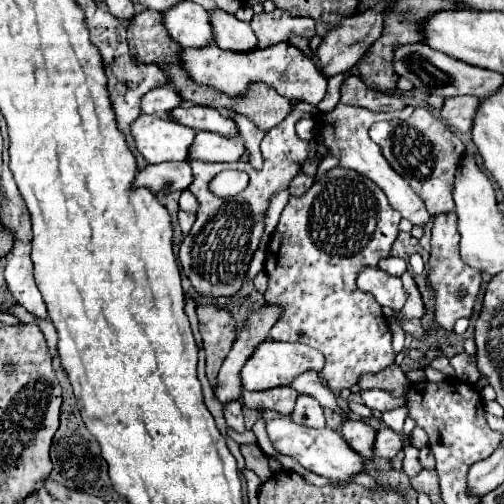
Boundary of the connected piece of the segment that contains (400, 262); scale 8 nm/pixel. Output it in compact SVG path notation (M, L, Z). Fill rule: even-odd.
M388 257L388 259L380 261L378 265L382 267L382 271L386 271L392 277L402 277L408 271L408 263L400 257Z

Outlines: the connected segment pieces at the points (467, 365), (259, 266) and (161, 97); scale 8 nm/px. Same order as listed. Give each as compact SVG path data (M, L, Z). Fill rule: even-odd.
M466 353L454 355L450 359L450 365L454 367L456 377L464 383L472 383L472 381L478 381L482 377L482 373L476 369L476 357L472 357L472 355L466 355Z
M258 249L250 262L250 267L248 269L247 277L254 279L261 270L264 269L266 261L266 252L262 249Z
M166 85L152 89L148 95L142 97L142 111L156 117L168 117L168 113L180 103L182 103L180 93L172 85Z

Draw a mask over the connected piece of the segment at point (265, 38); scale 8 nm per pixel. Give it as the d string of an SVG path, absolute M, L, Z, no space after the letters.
M274 9L272 13L260 13L252 19L252 29L258 37L260 47L270 47L270 43L288 41L290 33L298 33L304 37L314 37L314 19L308 17L294 17L288 11Z

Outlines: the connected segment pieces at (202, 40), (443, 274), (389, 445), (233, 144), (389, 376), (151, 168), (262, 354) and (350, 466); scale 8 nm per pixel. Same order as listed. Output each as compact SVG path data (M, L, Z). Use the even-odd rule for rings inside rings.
M182 1L164 13L164 25L182 47L204 47L214 41L208 15L198 3Z
M454 213L436 215L432 221L432 253L430 253L428 281L430 281L432 289L436 291L436 323L442 325L446 331L454 329L456 319L472 315L472 307L474 307L476 295L482 285L480 271L462 263L462 259L458 255L458 239L460 239L460 233L456 229L456 215ZM458 289L466 291L464 299L458 299L458 295L456 295Z
M392 429L378 431L376 443L374 443L374 453L376 453L378 457L392 459L392 457L396 457L402 449L404 449L404 437L402 437L402 433L396 433L396 431L392 431Z
M200 131L192 143L192 153L188 157L188 163L194 159L206 161L206 163L240 161L244 151L246 151L246 147L244 147L240 133L236 139L224 139L222 135Z
M394 363L376 375L364 375L358 387L360 389L382 389L392 395L404 395L404 391L408 391L408 379L400 371L400 367Z
M158 163L148 165L136 175L136 187L148 187L152 193L184 191L192 183L188 163Z
M264 341L258 345L256 353L246 361L242 369L242 385L246 391L266 391L274 387L288 387L298 375L306 371L320 373L322 369L324 369L324 355L308 345Z
M282 417L282 419L272 419L268 421L268 435L274 443L274 447L284 453L294 457L302 467L306 467L308 471L326 477L330 483L334 485L342 485L352 481L358 473L364 471L364 459L342 439L340 433L336 433L334 429L308 429L308 427L300 427L296 423L292 423L290 417Z

